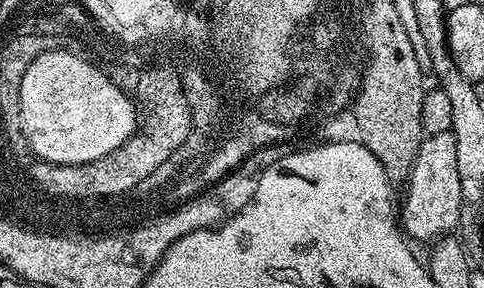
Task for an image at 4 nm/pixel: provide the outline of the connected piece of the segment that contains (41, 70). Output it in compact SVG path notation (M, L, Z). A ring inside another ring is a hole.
M52 50L38 56L22 78L20 90L19 125L26 145L42 162L63 166L87 166L107 159L138 129L138 106L124 90L111 82L96 62L72 53L71 50Z

